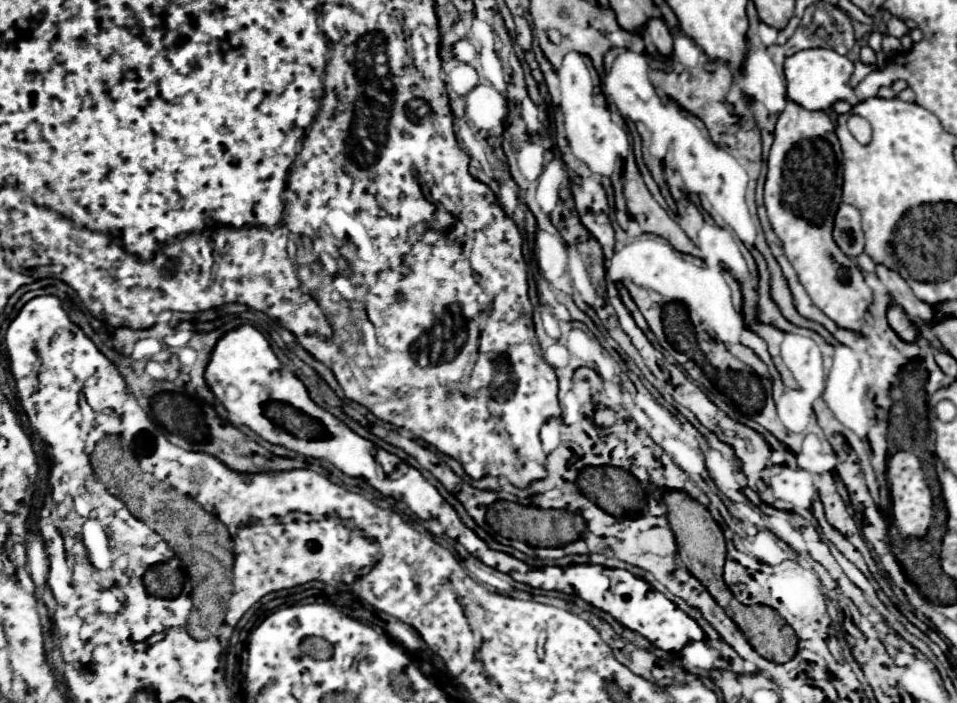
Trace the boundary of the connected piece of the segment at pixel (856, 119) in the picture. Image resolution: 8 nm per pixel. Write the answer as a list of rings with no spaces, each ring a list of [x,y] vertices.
[[[859,115],[850,116],[847,121],[847,126],[859,143],[863,145],[870,143],[872,138],[872,128],[864,118]]]

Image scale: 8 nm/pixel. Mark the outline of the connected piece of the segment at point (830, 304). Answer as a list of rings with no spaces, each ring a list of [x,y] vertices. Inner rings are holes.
[[[787,102],[773,132],[763,198],[769,222],[783,242],[785,256],[813,304],[839,328],[859,334],[873,296],[857,264],[839,250],[831,236],[843,184],[843,158],[833,130],[835,126],[827,112],[811,112],[795,102]]]

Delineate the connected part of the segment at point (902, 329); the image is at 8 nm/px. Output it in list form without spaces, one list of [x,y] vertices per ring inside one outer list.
[[[891,302],[889,304],[889,308],[887,308],[887,320],[889,320],[889,326],[897,332],[897,336],[903,340],[903,342],[915,342],[915,338],[919,336],[919,324],[917,322],[913,322],[907,314],[905,314],[905,310],[899,306],[899,304],[895,304],[895,302]]]

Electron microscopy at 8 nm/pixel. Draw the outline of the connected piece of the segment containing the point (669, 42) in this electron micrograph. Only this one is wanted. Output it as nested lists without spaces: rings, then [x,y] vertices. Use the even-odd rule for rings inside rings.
[[[651,20],[647,26],[645,26],[645,32],[643,32],[657,48],[659,54],[663,56],[671,56],[673,54],[673,38],[669,34],[669,28],[665,26],[663,20]]]

